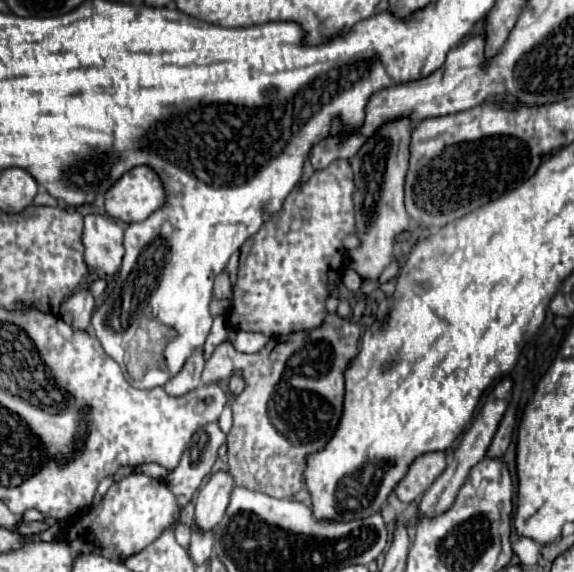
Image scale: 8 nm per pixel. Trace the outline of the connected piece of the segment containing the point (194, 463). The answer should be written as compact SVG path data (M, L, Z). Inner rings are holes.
M210 422L202 426L192 436L178 468L172 470L166 478L168 488L176 494L180 508L184 508L192 500L204 476L210 474L216 462L216 452L224 444L224 440L226 434L220 430L218 422Z

